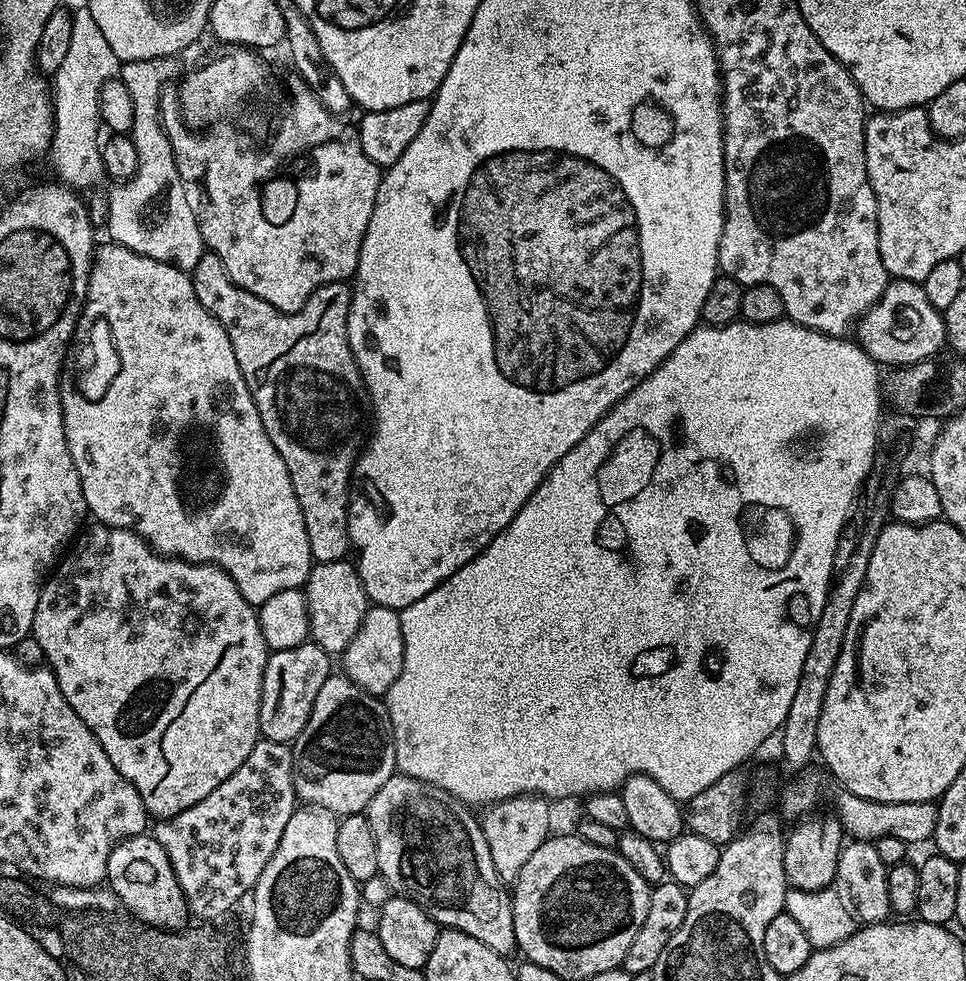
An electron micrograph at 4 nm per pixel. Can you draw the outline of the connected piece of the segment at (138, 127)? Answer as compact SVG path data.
M172 58L162 60L143 60L140 64L124 64L119 79L124 81L126 90L130 90L130 98L134 98L134 122L130 137L137 151L137 170L130 179L117 183L116 188L108 196L108 232L111 243L121 244L146 258L154 258L158 262L173 264L184 272L191 273L198 264L198 258L205 252L204 239L200 233L200 221L197 209L192 209L188 201L185 181L180 179L178 166L174 162L174 150L164 133L164 124L160 121L160 96L164 93L168 80L176 72L177 61Z

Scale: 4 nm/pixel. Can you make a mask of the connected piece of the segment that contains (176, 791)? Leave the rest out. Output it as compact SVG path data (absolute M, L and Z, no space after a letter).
M99 522L85 527L75 537L74 543L67 549L66 555L55 565L54 571L45 579L34 610L34 622L30 633L36 639L40 652L45 656L47 667L51 668L62 690L62 698L70 702L74 714L90 726L94 738L106 750L106 758L114 762L114 770L122 774L138 790L146 806L149 817L167 818L190 810L194 802L202 802L210 790L218 790L254 750L256 741L261 739L258 710L262 698L262 674L266 670L269 648L262 638L262 628L257 609L234 586L234 582L221 568L212 564L192 564L188 560L177 560L174 556L161 556L142 539L137 532L125 528L115 528Z

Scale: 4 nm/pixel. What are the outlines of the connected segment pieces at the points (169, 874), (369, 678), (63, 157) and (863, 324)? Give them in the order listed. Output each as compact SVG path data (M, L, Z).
M155 835L132 836L116 844L107 858L107 874L105 876L108 886L111 886L117 898L124 904L131 917L140 922L161 930L180 930L189 923L190 913L188 903L178 886L178 878L166 858L166 850L156 841Z
M369 607L366 618L354 634L350 646L342 653L344 660L343 675L348 677L362 690L371 696L383 697L394 686L394 678L402 674L402 658L404 657L404 643L402 642L402 622L400 614L394 608Z
M87 8L71 13L70 47L62 66L50 84L52 94L52 147L50 157L56 167L59 183L73 189L92 188L105 183L103 160L100 157L101 141L96 141L96 131L101 131L99 108L96 105L96 87L117 75L118 61L114 50L106 46L102 30L94 26Z
M892 280L885 286L880 301L860 317L854 329L854 340L881 366L917 364L932 359L945 347L944 318L937 308L930 306L923 283Z

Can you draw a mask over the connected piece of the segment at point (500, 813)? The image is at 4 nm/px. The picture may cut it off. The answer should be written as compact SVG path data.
M515 796L489 804L483 809L484 816L479 817L480 829L484 832L486 846L490 846L490 858L494 858L494 870L498 870L505 885L516 883L522 866L534 855L534 850L542 842L550 839L552 828L552 808L542 796Z

